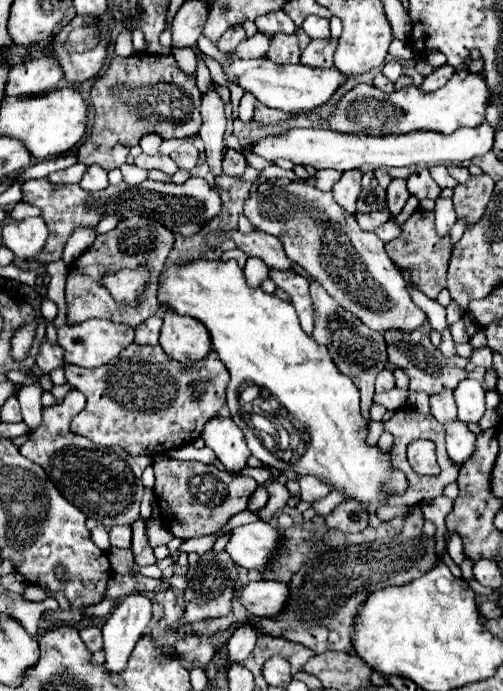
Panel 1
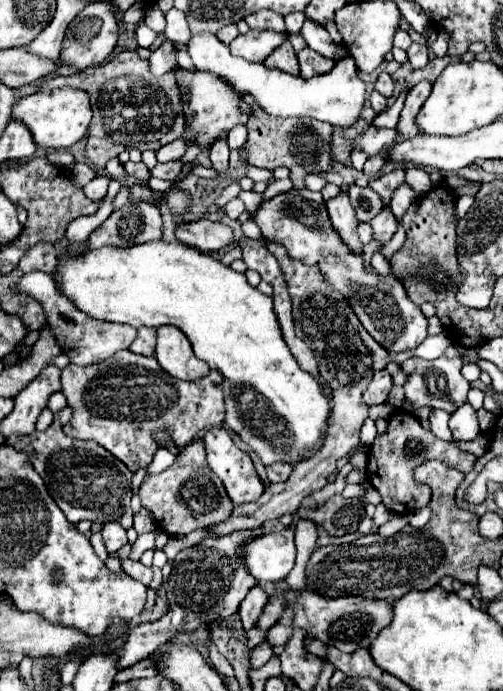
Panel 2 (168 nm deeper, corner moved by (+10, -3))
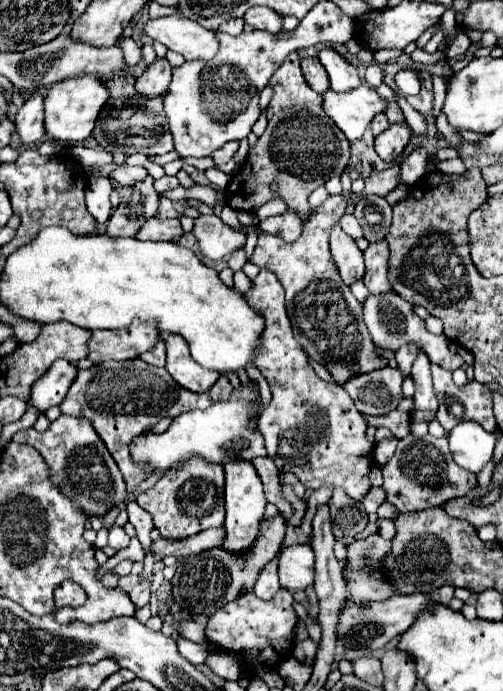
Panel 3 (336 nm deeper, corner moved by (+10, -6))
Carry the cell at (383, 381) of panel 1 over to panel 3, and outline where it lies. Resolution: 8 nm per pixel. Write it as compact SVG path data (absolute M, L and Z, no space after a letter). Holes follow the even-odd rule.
M382 367L364 375L354 375L342 383L362 415L386 415L402 401L402 381L398 369Z

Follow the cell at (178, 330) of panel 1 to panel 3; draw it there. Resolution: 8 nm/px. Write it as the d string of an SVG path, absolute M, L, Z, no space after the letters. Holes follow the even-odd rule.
M166 335L166 351L168 351L168 359L166 359L168 373L174 377L174 381L180 387L188 391L194 393L208 391L222 375L220 371L210 371L200 367L192 359L186 339L182 339L180 335Z

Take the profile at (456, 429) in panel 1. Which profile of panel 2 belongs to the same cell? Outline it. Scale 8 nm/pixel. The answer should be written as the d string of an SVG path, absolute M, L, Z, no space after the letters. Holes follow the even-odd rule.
M434 408L430 414L430 432L446 442L452 442L452 432L448 428L448 414L444 410Z

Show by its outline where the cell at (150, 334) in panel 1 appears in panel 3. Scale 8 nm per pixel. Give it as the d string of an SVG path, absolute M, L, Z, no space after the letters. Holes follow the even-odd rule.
M164 341L158 343L158 347L154 347L154 351L146 351L142 357L142 361L146 361L148 365L154 365L154 367L164 367L166 365L166 349L164 349Z

